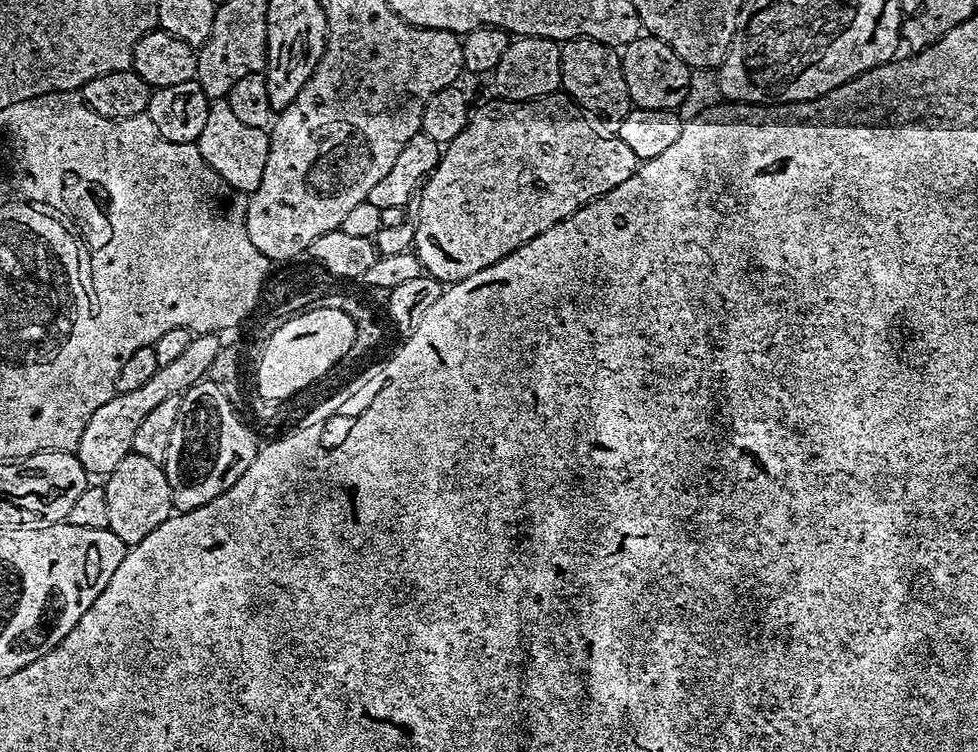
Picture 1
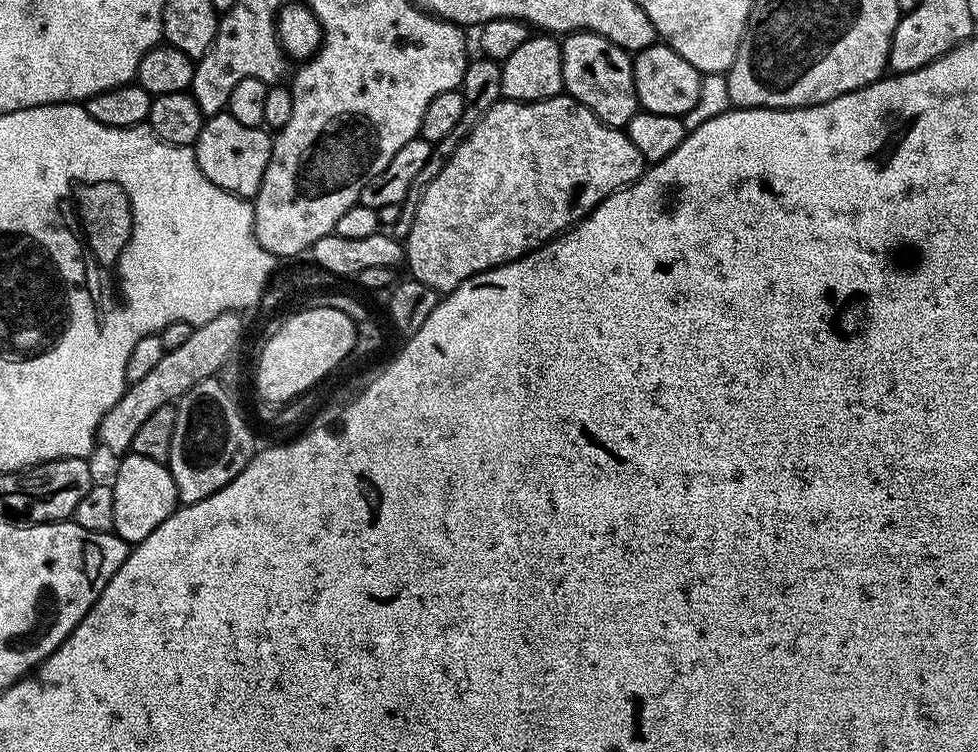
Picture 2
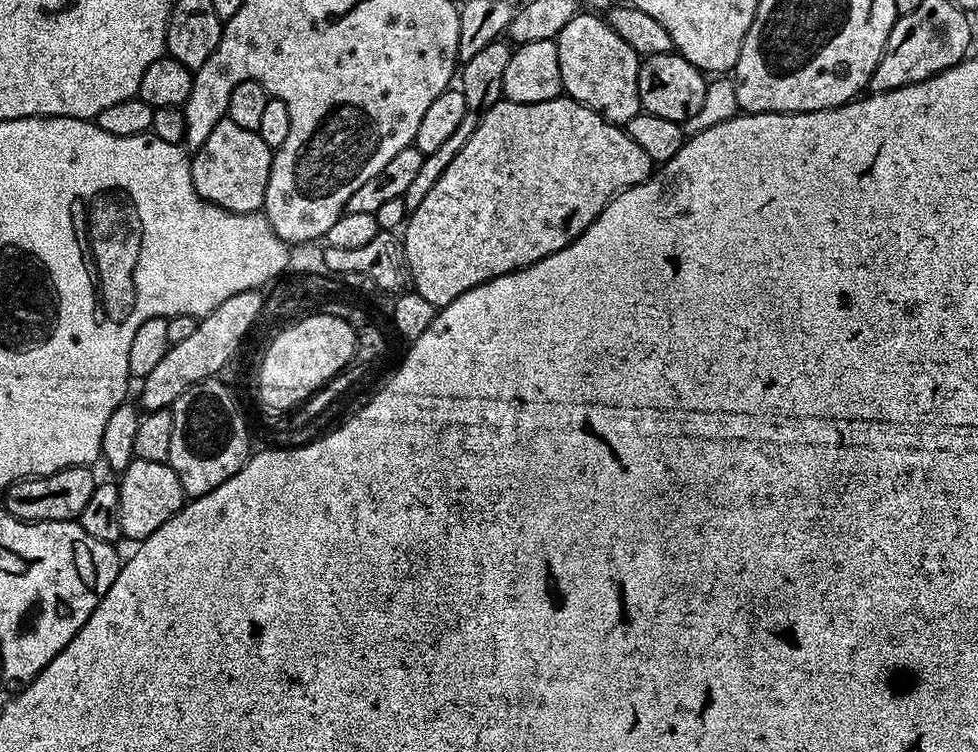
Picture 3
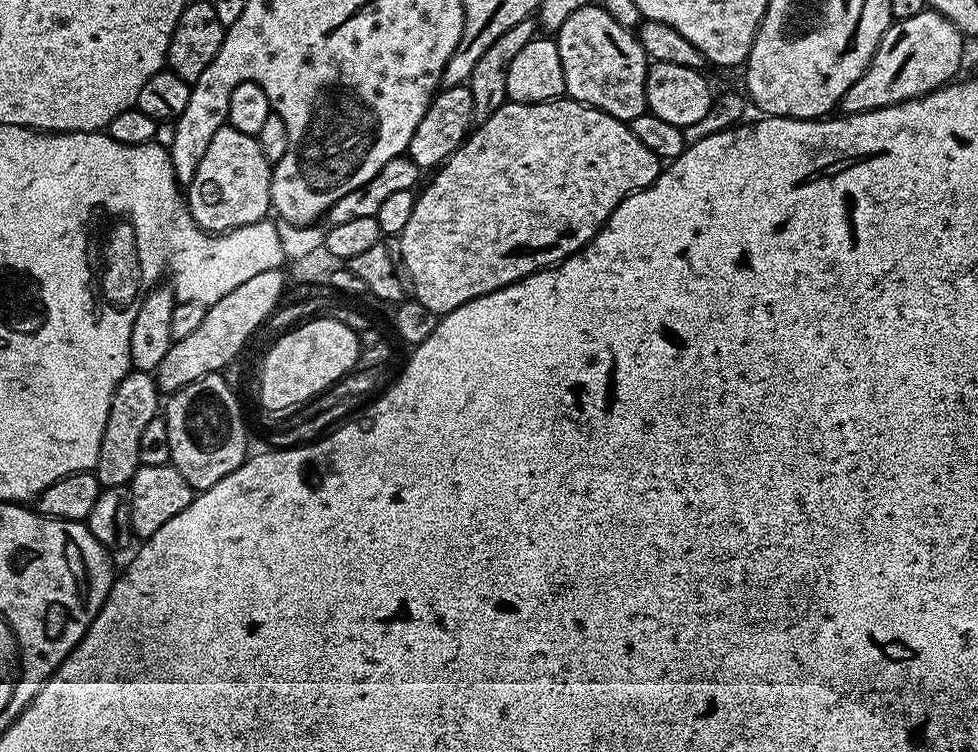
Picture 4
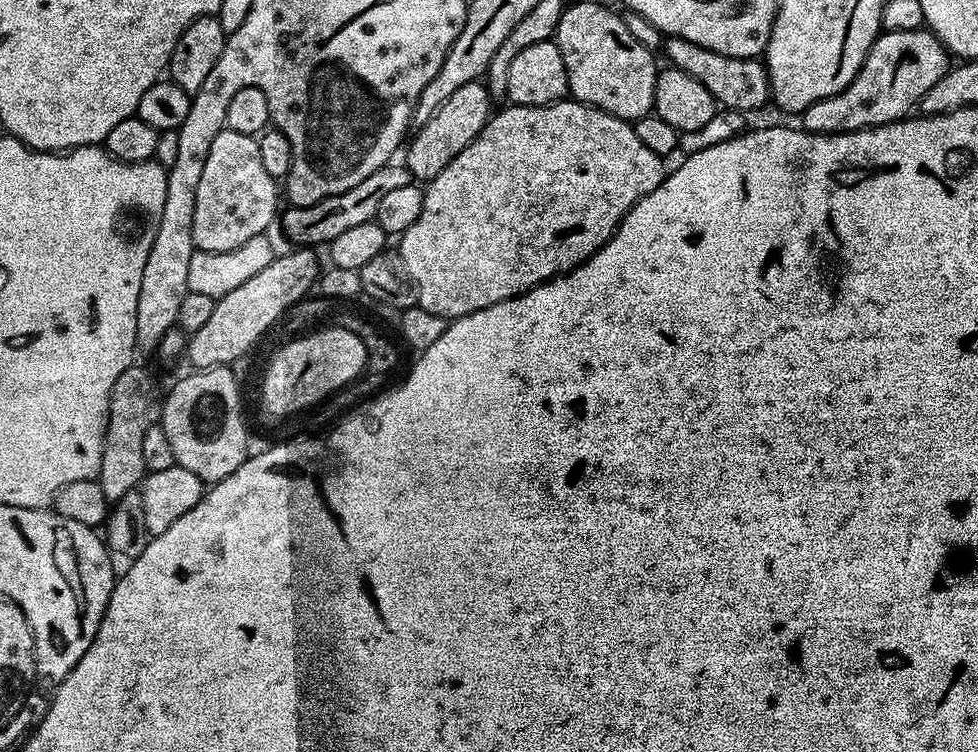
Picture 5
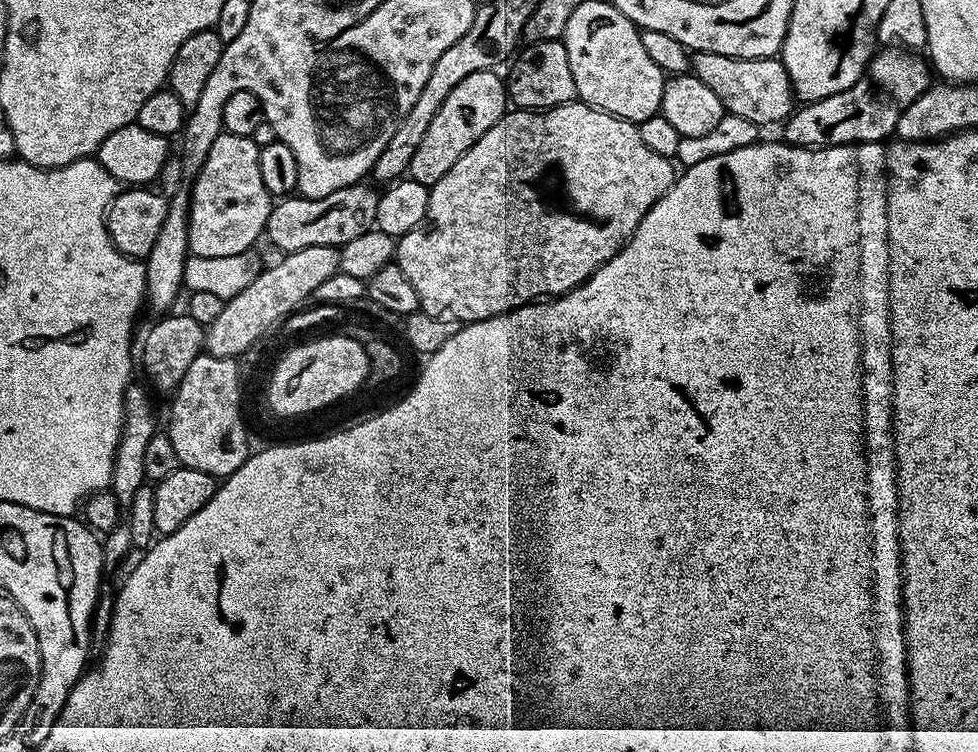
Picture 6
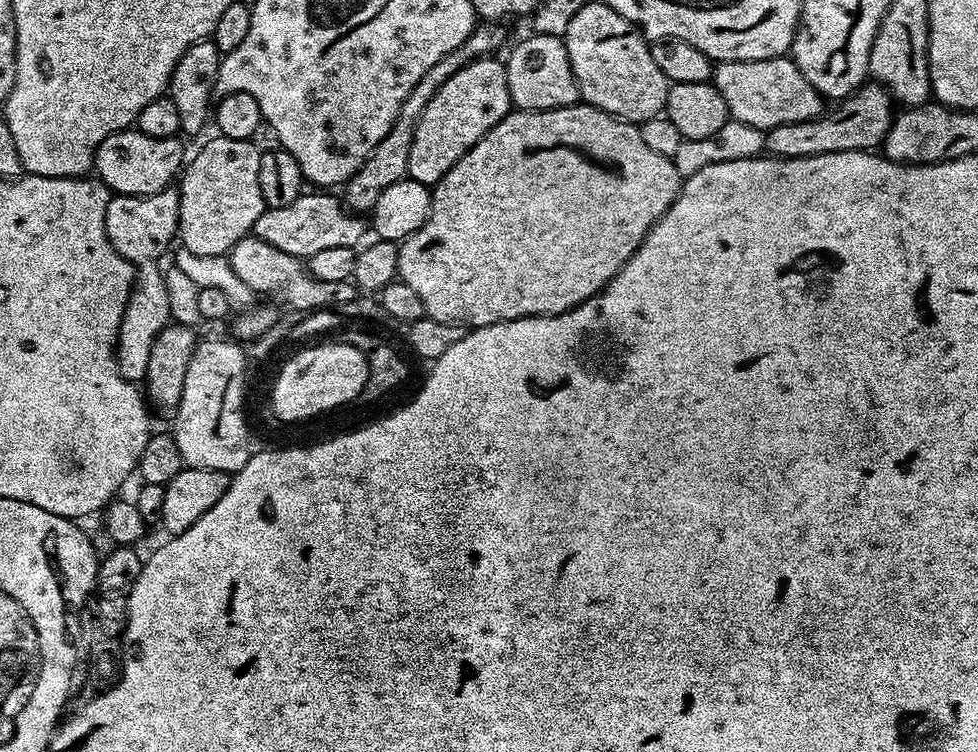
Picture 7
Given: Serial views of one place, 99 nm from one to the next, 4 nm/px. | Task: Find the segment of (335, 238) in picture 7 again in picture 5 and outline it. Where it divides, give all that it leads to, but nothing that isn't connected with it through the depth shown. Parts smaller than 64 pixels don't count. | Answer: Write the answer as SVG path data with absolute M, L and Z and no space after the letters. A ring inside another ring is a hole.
M386 163L378 170L374 170L374 174L370 174L370 178L362 178L362 182L358 182L358 186L350 186L350 190L346 190L342 194L322 198L322 202L314 202L314 206L285 207L285 212L283 209L282 215L279 217L278 228L280 224L285 238L293 240L293 245L327 245L328 241L338 238L338 234L343 234L345 230L351 230L354 226L359 226L361 222L373 219L385 194L390 194L394 190L399 190L401 186L411 183L413 183L413 178L403 163Z

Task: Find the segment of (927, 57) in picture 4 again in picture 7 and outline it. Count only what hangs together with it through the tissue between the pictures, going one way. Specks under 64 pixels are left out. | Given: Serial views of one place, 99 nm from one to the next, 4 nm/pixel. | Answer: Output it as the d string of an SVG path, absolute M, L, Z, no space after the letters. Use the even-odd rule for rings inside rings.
M868 82L850 96L843 97L836 109L825 111L806 122L786 122L786 126L767 129L764 147L767 155L790 158L806 158L831 152L858 152L876 150L883 145L884 135L890 130L894 119L894 101L888 89Z

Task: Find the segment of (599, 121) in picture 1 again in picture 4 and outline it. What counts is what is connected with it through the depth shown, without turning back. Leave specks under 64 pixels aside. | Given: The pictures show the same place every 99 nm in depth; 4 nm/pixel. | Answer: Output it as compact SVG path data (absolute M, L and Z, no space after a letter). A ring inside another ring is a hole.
M589 2L562 22L554 39L562 58L564 91L571 99L602 110L614 118L631 122L647 109L646 74L649 59L639 39L629 29L618 26L599 3Z

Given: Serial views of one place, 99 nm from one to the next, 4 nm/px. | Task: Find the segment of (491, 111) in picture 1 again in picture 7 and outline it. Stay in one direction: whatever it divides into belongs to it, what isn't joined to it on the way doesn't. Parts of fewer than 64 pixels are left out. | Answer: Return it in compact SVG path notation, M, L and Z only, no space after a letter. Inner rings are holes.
M583 102L572 104L569 108L555 108L554 110L546 110L545 112L522 112L519 110L509 111L508 115L502 118L502 122L498 122L487 132L475 146L467 152L460 161L457 162L452 169L446 173L443 178L438 181L431 189L432 205L430 206L430 214L426 218L426 222L414 234L410 234L399 245L400 253L398 254L398 273L399 279L406 282L406 286L410 286L418 294L418 298L422 298L422 306L425 313L434 318L438 322L454 322L455 324L464 325L465 329L481 328L482 326L490 326L498 322L506 322L507 320L517 320L518 318L526 318L527 316L557 316L563 312L570 311L571 308L577 308L582 302L592 300L599 297L604 287L608 285L613 278L622 270L622 266L626 266L626 262L635 254L642 246L642 242L647 240L648 232L658 221L667 214L670 206L676 201L676 195L680 192L682 177L678 174L678 170L674 166L671 156L663 156L650 150L650 146L646 146L646 142L642 142L642 134L639 127L635 123L620 120L616 116L611 116L609 112L604 112L601 108L593 108L592 105Z

